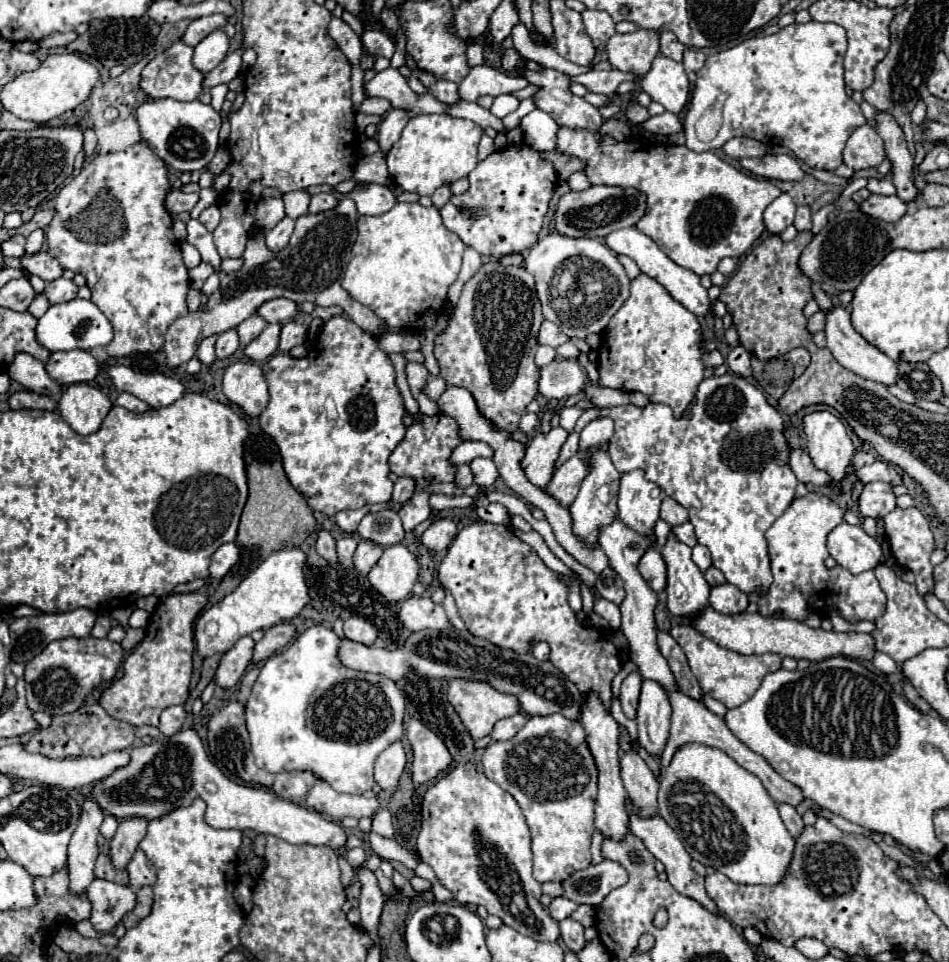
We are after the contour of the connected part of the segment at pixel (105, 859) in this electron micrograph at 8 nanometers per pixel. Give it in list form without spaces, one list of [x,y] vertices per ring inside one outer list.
[[[103,852],[97,856],[97,862],[95,862],[95,878],[117,882],[117,884],[123,884],[123,886],[129,884],[127,872],[125,870],[117,870],[113,866],[113,862],[111,862],[111,856],[103,854]]]

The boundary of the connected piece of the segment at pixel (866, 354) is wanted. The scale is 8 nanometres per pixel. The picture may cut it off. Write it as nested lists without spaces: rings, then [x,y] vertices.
[[[833,306],[829,312],[825,312],[825,340],[827,340],[827,348],[831,350],[831,354],[835,356],[835,360],[845,366],[847,370],[867,378],[867,380],[873,380],[873,382],[881,382],[885,386],[889,384],[895,384],[897,380],[897,366],[895,362],[885,356],[879,348],[875,348],[873,344],[869,344],[861,334],[857,334],[857,330],[853,328],[851,324],[851,314],[847,308],[843,306]]]

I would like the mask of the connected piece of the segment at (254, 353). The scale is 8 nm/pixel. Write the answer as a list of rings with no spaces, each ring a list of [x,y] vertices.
[[[269,324],[261,336],[257,336],[243,352],[247,358],[253,362],[265,362],[267,358],[273,356],[273,352],[279,348],[279,334],[281,334],[281,324]]]

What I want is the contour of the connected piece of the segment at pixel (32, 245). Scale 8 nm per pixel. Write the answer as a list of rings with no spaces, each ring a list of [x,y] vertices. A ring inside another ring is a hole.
[[[33,230],[25,242],[25,254],[37,254],[43,246],[43,230]]]

